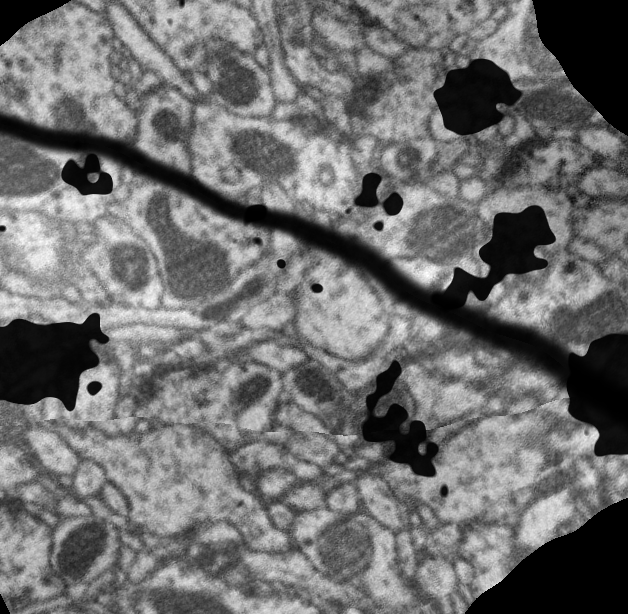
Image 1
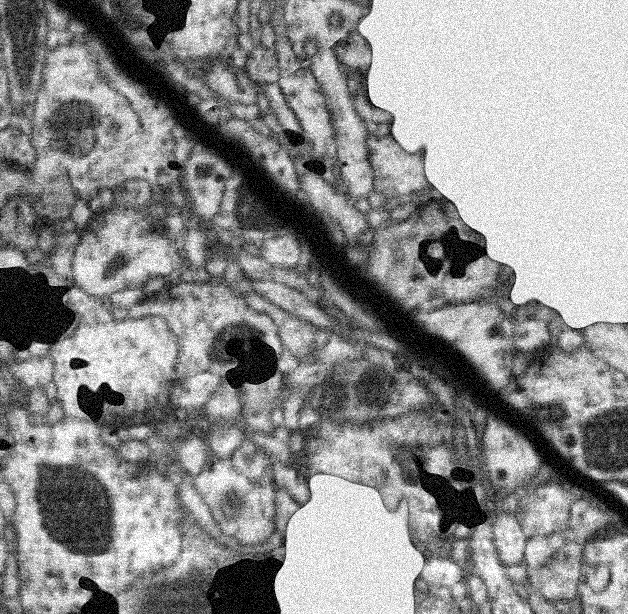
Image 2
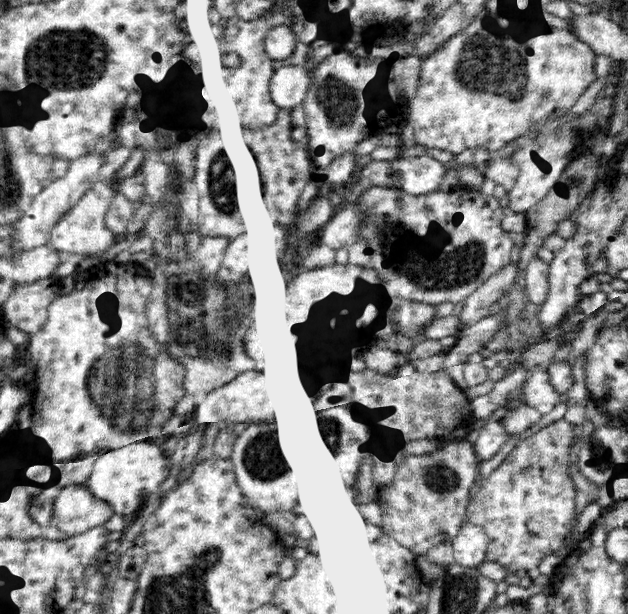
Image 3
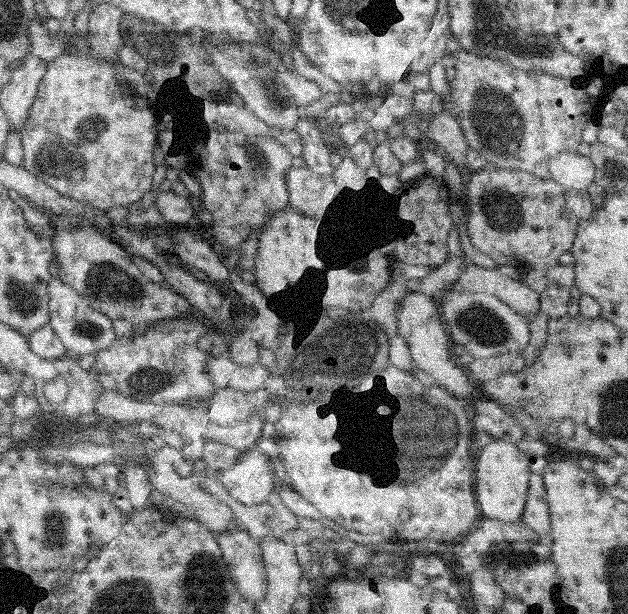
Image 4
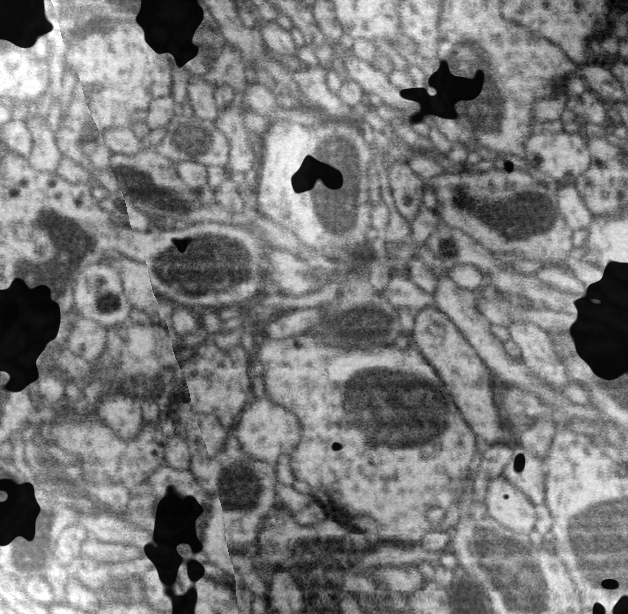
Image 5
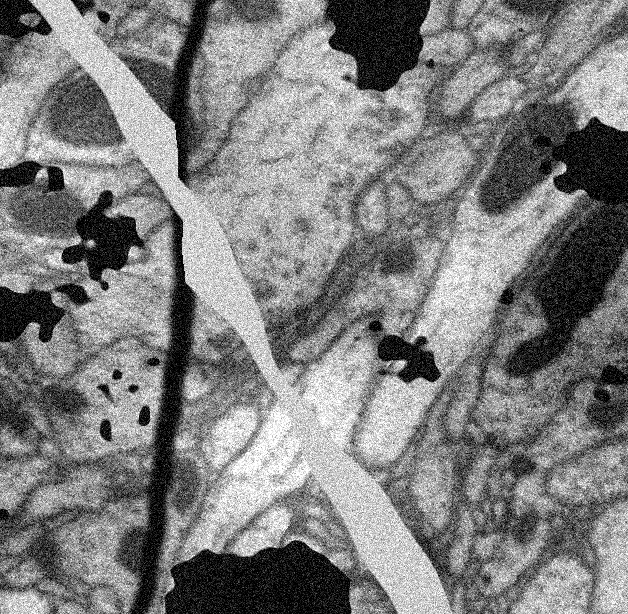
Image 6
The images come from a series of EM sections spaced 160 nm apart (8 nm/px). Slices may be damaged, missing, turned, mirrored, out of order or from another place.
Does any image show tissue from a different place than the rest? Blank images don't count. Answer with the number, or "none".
6

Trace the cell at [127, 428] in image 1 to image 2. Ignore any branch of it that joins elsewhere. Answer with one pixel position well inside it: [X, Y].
[120, 250]

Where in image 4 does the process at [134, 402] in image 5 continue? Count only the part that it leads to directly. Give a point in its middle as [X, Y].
[217, 516]

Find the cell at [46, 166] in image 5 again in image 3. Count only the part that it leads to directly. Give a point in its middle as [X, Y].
[606, 39]

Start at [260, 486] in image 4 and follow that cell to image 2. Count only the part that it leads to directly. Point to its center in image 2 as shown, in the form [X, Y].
[244, 508]

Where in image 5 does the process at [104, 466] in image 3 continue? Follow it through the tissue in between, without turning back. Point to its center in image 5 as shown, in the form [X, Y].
[508, 506]

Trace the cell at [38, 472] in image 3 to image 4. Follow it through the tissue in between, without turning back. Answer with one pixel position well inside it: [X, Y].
[485, 591]

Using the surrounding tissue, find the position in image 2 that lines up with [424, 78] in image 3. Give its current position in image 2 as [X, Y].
[118, 169]

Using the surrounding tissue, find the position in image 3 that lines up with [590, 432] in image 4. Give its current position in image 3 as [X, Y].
[159, 574]

